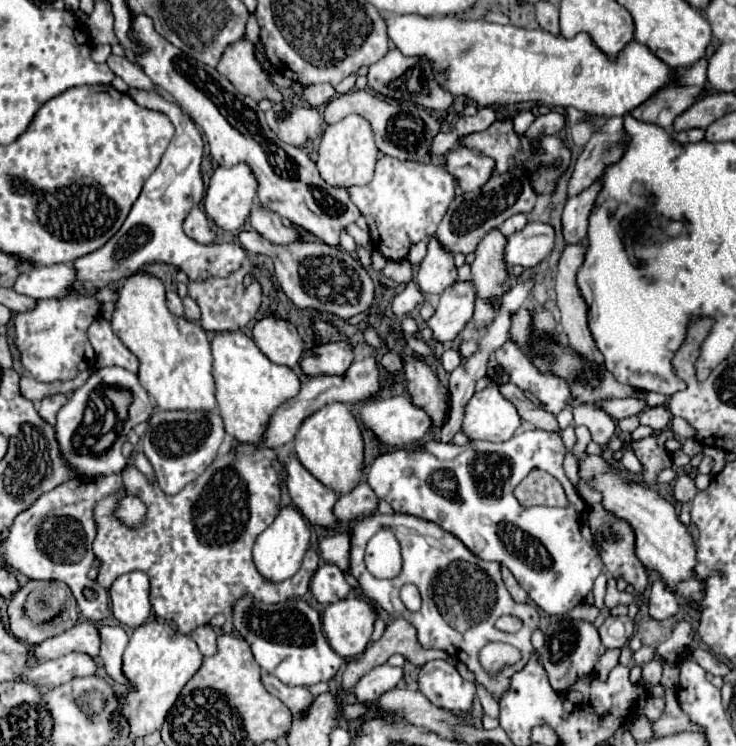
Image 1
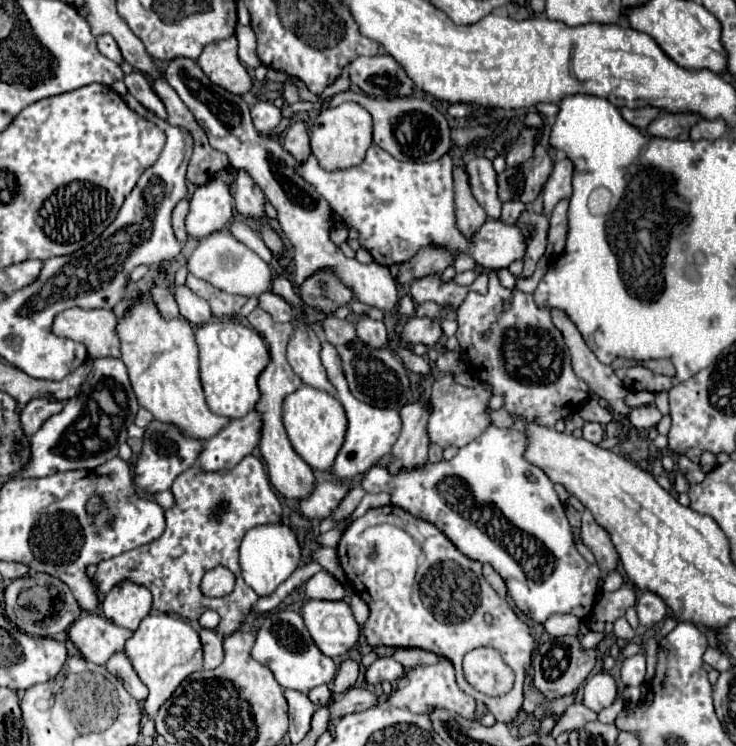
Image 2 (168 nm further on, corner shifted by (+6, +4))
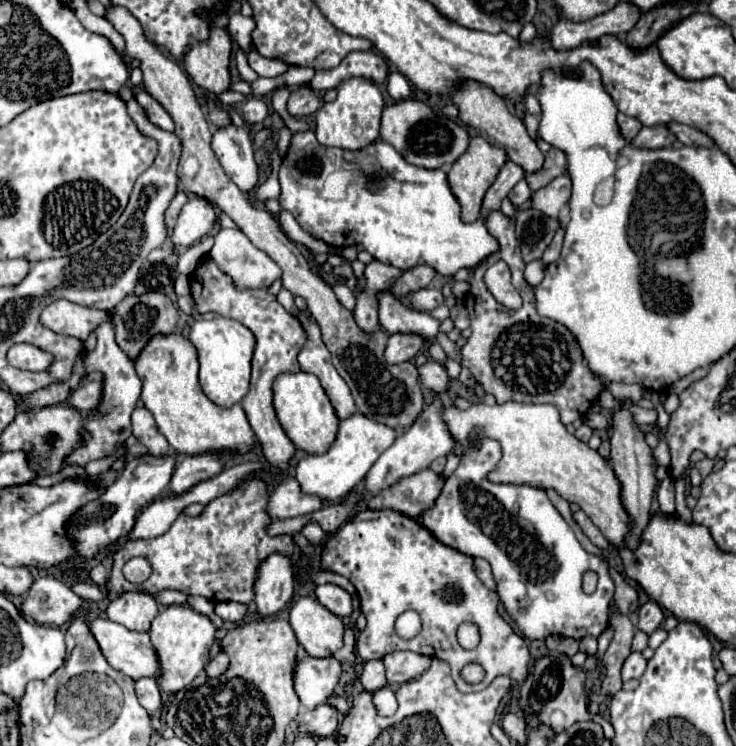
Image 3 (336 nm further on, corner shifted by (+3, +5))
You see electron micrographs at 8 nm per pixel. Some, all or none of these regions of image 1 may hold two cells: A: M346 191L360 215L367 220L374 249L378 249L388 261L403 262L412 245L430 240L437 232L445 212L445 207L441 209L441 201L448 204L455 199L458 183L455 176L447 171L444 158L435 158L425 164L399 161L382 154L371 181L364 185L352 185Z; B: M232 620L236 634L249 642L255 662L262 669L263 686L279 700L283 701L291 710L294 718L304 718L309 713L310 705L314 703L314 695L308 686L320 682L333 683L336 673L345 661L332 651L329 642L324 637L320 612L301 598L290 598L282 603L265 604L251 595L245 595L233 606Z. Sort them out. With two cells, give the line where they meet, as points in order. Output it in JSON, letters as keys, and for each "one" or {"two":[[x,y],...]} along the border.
{"A":"one","B":{"two":[[262,672],[272,674],[291,686],[303,685],[307,687]]}}

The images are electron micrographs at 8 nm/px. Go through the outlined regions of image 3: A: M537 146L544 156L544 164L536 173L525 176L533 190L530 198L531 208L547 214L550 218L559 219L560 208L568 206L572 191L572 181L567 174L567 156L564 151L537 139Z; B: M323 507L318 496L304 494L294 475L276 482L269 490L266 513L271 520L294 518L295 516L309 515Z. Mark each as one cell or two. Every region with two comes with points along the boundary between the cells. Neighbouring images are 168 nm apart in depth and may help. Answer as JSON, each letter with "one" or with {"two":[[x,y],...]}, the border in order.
{"A":{"two":[[565,172],[549,182],[533,191]]},"B":"one"}

